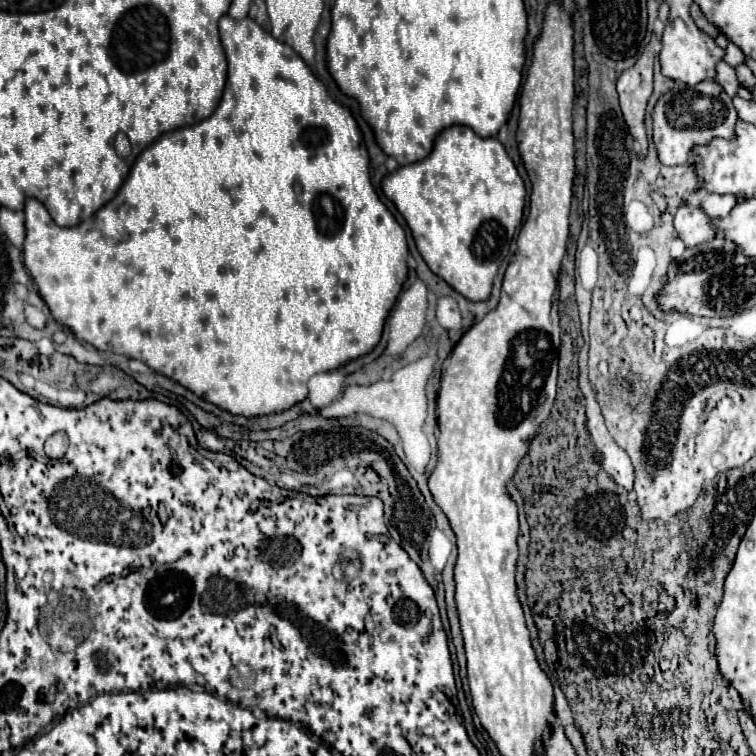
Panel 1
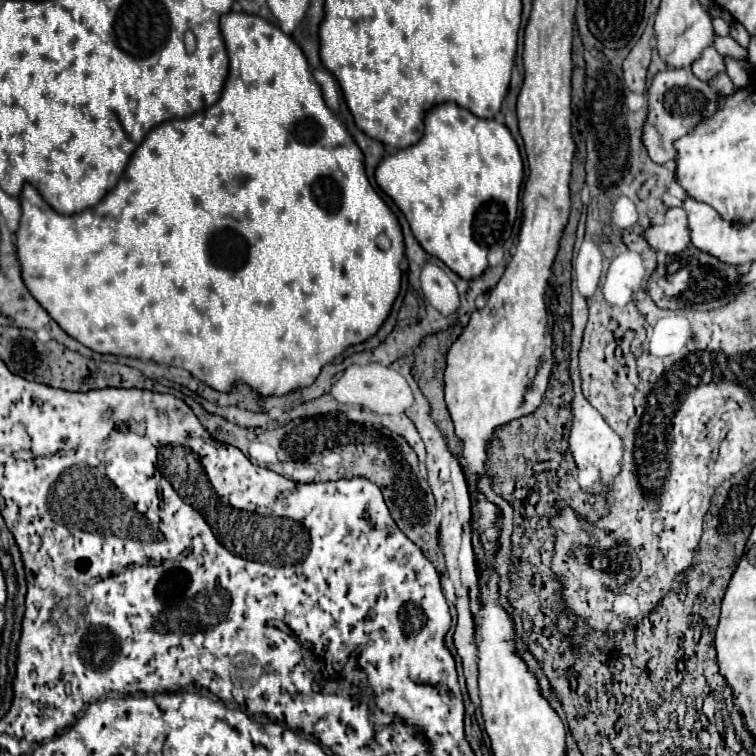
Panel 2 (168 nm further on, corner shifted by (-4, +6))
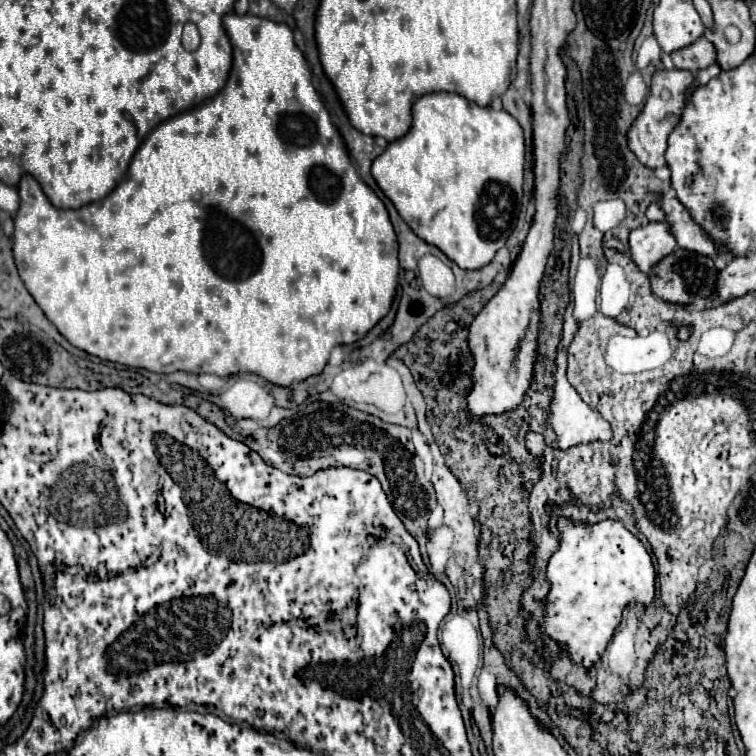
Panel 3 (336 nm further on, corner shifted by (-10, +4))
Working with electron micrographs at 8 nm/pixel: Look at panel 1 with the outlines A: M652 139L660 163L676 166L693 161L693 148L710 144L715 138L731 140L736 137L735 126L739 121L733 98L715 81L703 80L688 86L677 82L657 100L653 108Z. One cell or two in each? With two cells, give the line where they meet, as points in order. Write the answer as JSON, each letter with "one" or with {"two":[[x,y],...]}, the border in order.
{"A":"one"}

